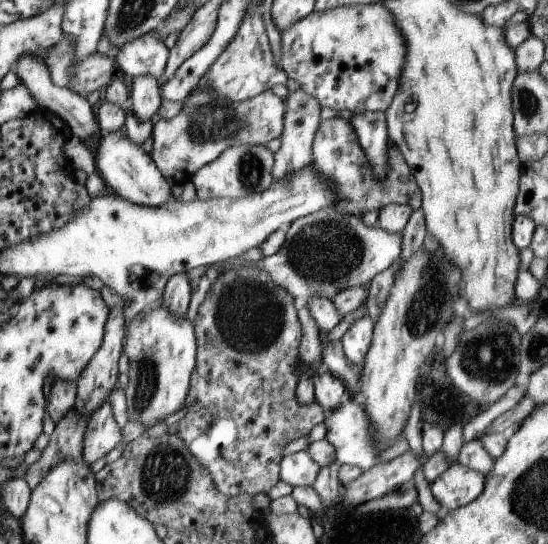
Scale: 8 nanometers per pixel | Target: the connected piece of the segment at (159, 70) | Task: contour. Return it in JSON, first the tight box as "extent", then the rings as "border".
{"extent":[114,28,169,85],"border":[[[156,28],[151,33],[125,43],[118,49],[114,59],[118,61],[120,74],[126,79],[133,79],[137,75],[151,75],[161,85],[168,57],[169,50]]]}

